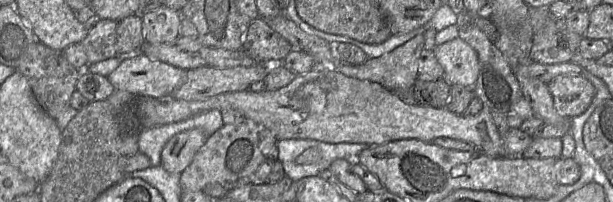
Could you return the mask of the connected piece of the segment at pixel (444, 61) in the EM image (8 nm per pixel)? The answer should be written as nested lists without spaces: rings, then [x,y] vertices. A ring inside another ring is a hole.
[[[455,38],[434,48],[443,69],[443,78],[451,85],[473,88],[479,74],[476,51],[461,38]]]

